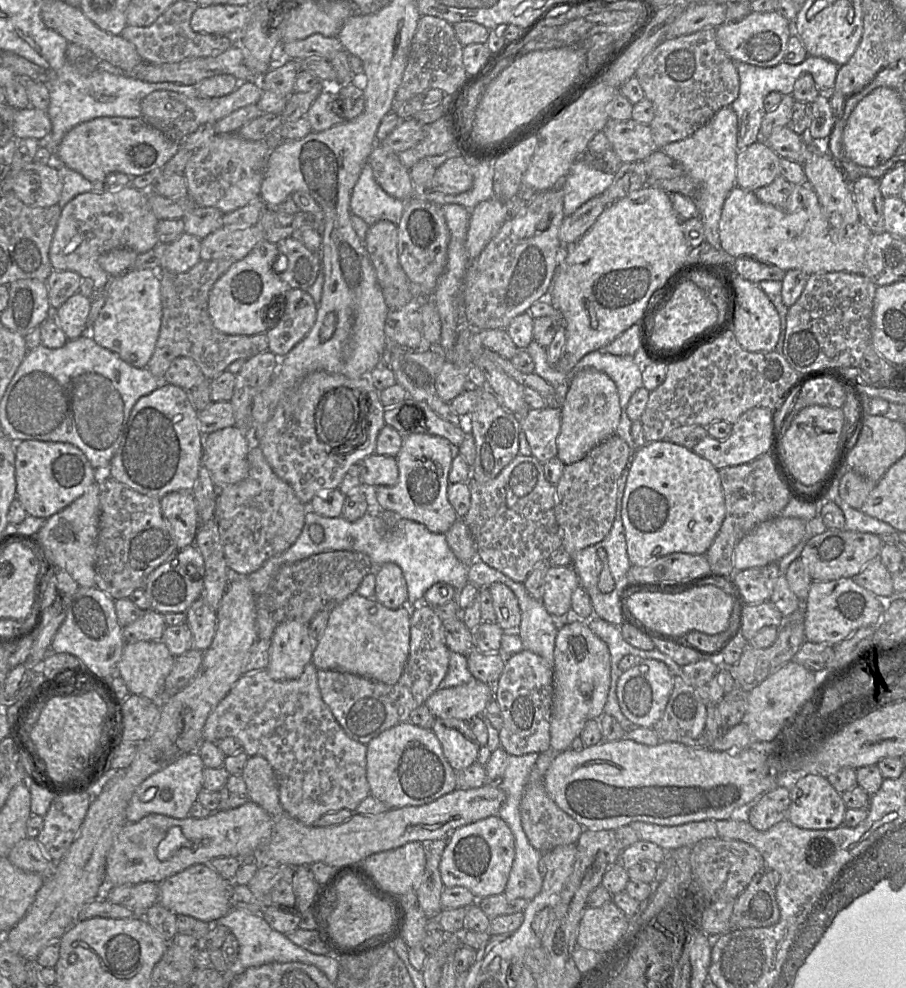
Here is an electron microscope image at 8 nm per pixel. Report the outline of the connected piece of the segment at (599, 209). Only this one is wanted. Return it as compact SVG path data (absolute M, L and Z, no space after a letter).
M599 195L588 200L573 214L565 216L559 232L563 247L578 241L593 226L607 207L608 205Z

